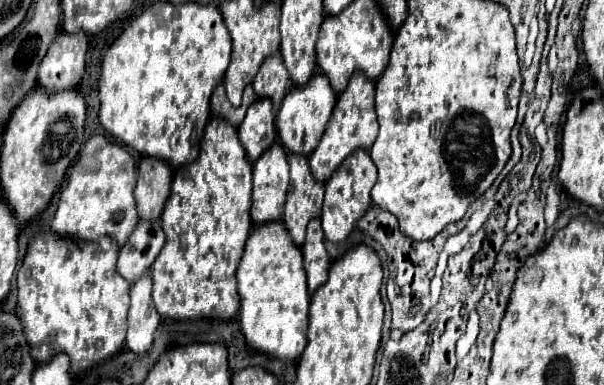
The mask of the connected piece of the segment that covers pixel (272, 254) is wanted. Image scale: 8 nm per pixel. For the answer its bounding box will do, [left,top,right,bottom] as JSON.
[236,221,308,361]

